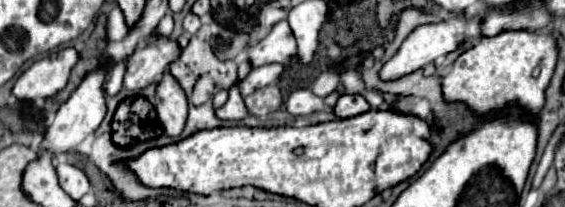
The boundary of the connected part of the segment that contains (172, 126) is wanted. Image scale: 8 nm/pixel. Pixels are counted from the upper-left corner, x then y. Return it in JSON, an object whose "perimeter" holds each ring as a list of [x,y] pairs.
{"perimeter":[[[166,73],[156,89],[156,115],[170,137],[178,137],[184,131],[188,119],[188,103],[186,95],[176,85],[176,79]]]}

